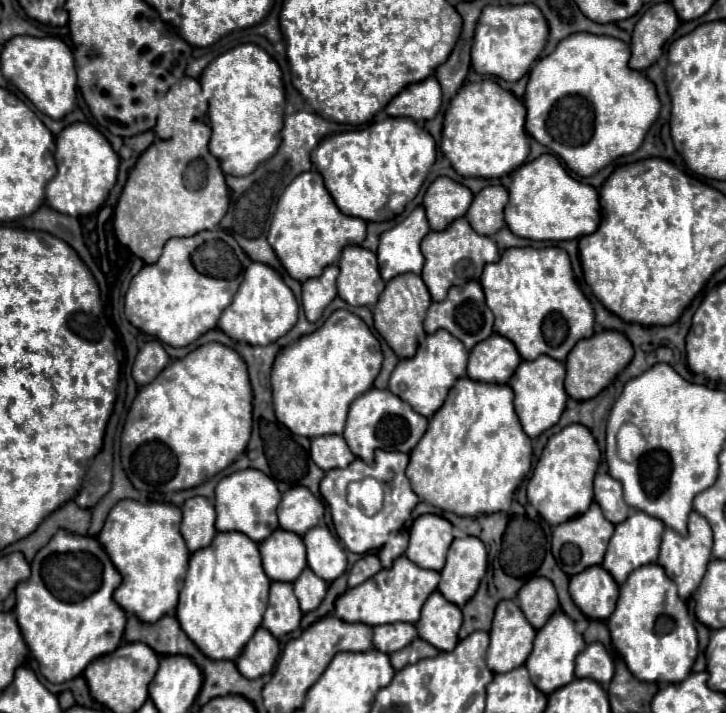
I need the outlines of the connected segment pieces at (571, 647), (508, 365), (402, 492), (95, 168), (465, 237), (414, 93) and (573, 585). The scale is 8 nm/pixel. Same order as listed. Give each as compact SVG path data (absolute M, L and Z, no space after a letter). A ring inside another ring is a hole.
M555 612L555 616L551 616L551 620L547 620L547 624L537 632L535 642L533 642L533 652L529 654L525 666L531 672L531 680L533 684L543 692L543 694L551 694L555 688L561 688L563 684L569 684L575 674L575 658L577 654L585 648L585 640L583 636L575 630L575 622L565 614L565 612Z
M493 332L487 340L475 344L475 348L471 350L467 376L479 382L505 384L519 362L521 356L515 344L511 344L511 340L507 340L505 336Z
M379 450L379 452L375 452L373 464L367 464L367 462L355 458L347 468L333 468L331 472L325 472L325 478L321 480L321 494L323 494L323 498L327 500L327 504L331 508L335 532L337 532L339 540L343 542L343 546L347 550L357 552L357 554L367 554L367 552L379 550L387 542L387 536L391 532L401 530L405 526L407 518L411 516L411 510L419 502L419 496L415 496L407 476L405 476L407 464L409 464L409 456L407 454ZM367 476L379 480L383 484L383 490L385 490L385 504L373 516L367 516L359 506L351 506L347 502L347 486L349 486L349 482L363 480Z
M73 122L57 136L55 162L57 174L45 188L47 204L53 210L69 216L87 216L97 212L117 180L119 168L119 156L115 154L107 138L87 122Z
M467 218L453 220L443 232L431 230L421 244L421 252L425 256L425 266L423 266L423 282L427 284L431 298L435 302L445 300L447 290L451 286L465 284L469 280L479 280L483 266L489 262L499 260L499 248L489 236L479 236L469 224Z
M435 76L421 80L419 84L409 84L391 104L387 104L385 112L389 116L409 116L415 122L431 120L441 108L441 88Z
M595 566L595 568L585 568L583 572L579 572L579 576L571 576L569 592L571 592L573 602L579 606L579 610L585 616L589 616L593 620L607 620L611 616L611 612L615 610L619 586L615 584L611 574L603 566Z

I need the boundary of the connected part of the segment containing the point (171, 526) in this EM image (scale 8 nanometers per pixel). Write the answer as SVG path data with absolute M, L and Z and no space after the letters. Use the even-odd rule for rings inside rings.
M121 500L109 512L99 534L99 542L123 576L113 598L125 612L137 614L143 622L157 622L161 616L175 610L189 562L189 550L183 544L179 524L181 510L173 504Z

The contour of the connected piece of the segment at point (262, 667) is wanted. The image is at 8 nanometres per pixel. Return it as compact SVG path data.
M259 628L255 636L245 644L243 654L235 660L239 672L247 678L259 678L261 674L267 674L273 670L279 656L279 642L271 632L265 628Z

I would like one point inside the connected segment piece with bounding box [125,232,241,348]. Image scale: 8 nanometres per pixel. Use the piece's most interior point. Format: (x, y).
(170, 300)

